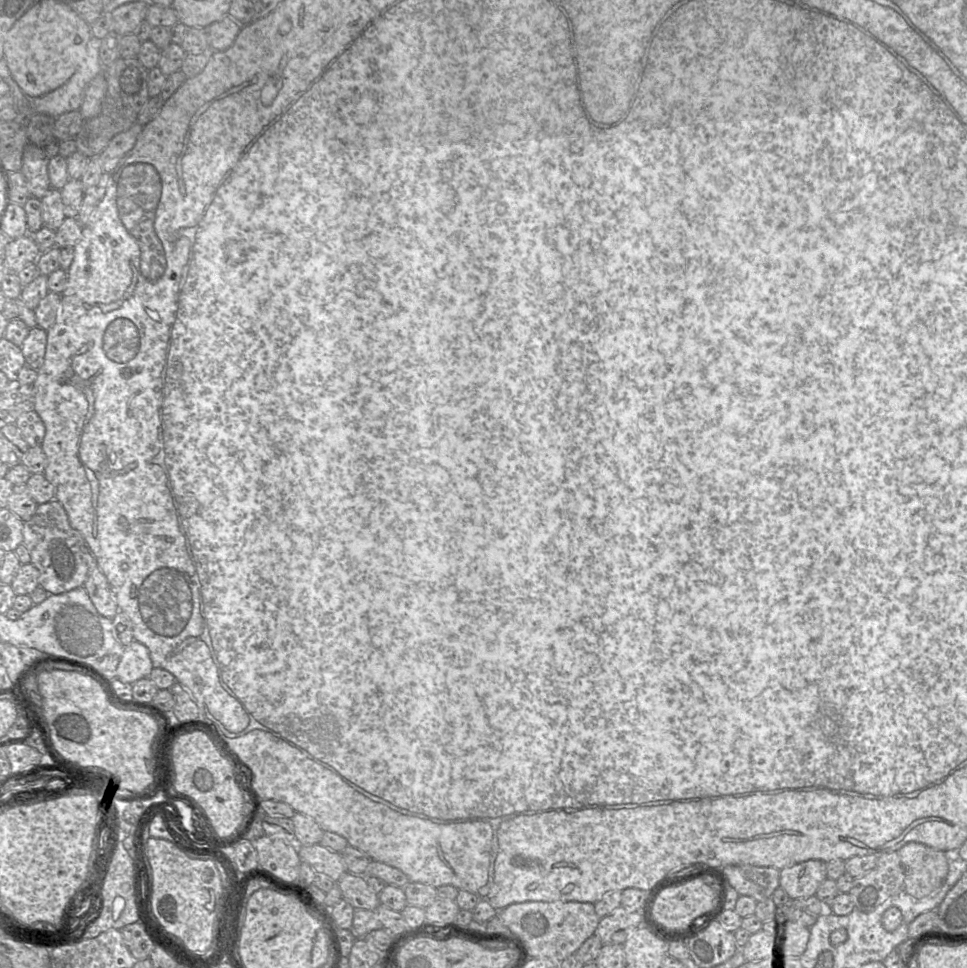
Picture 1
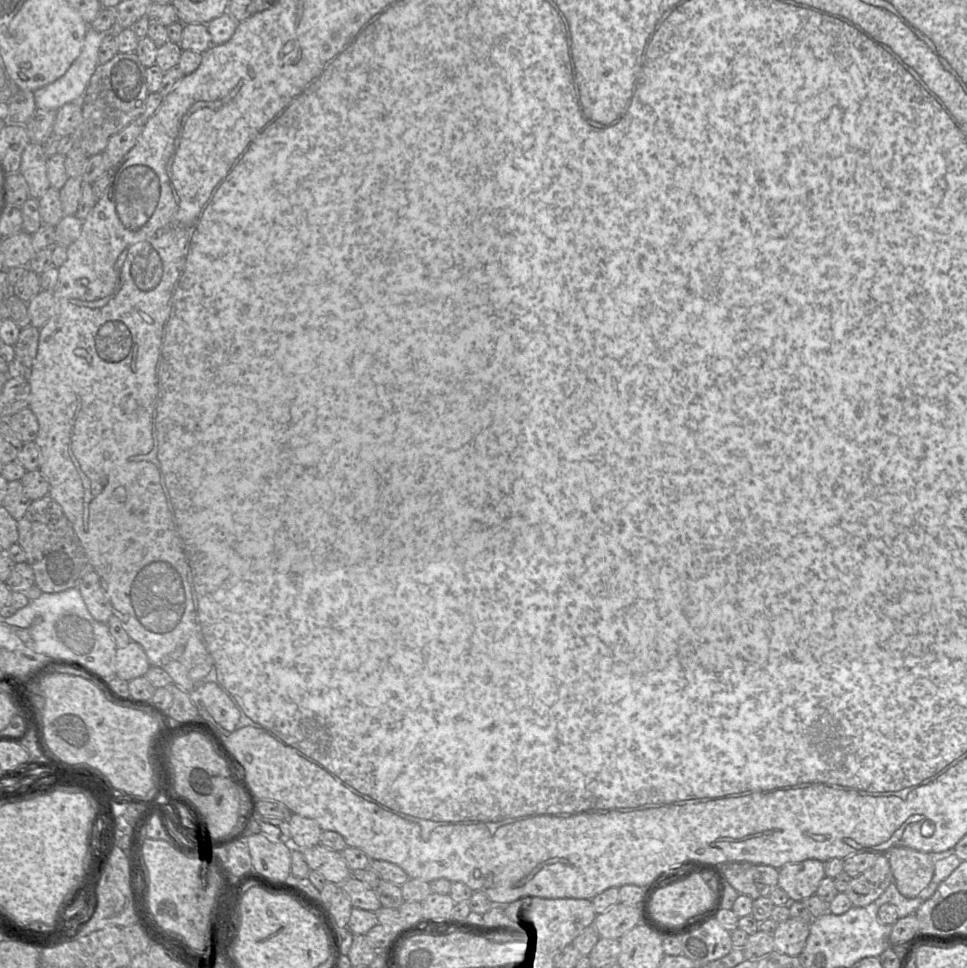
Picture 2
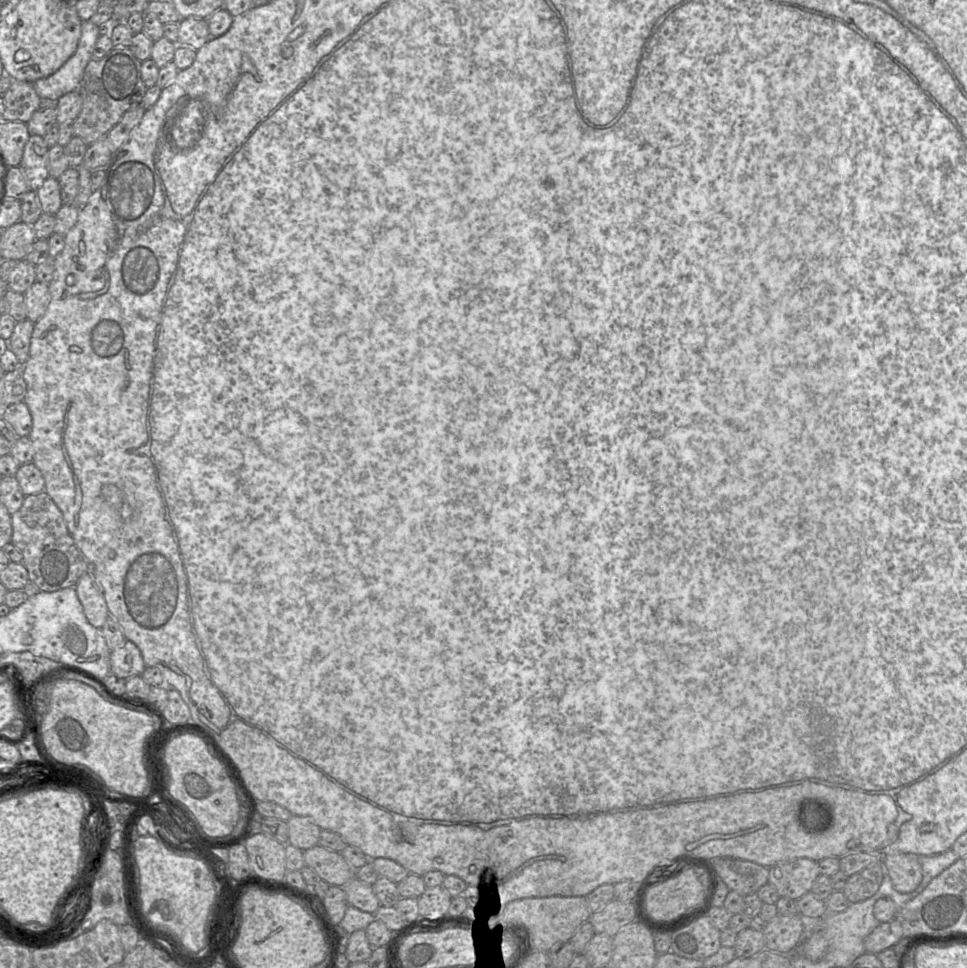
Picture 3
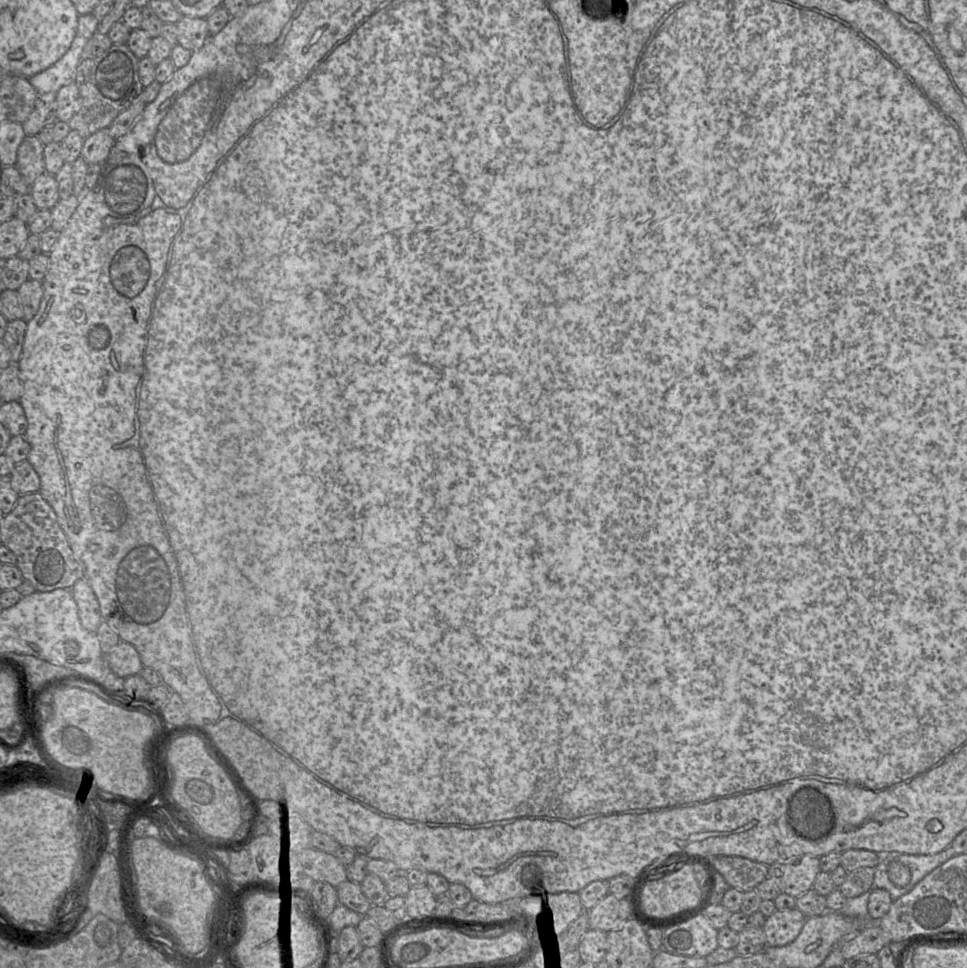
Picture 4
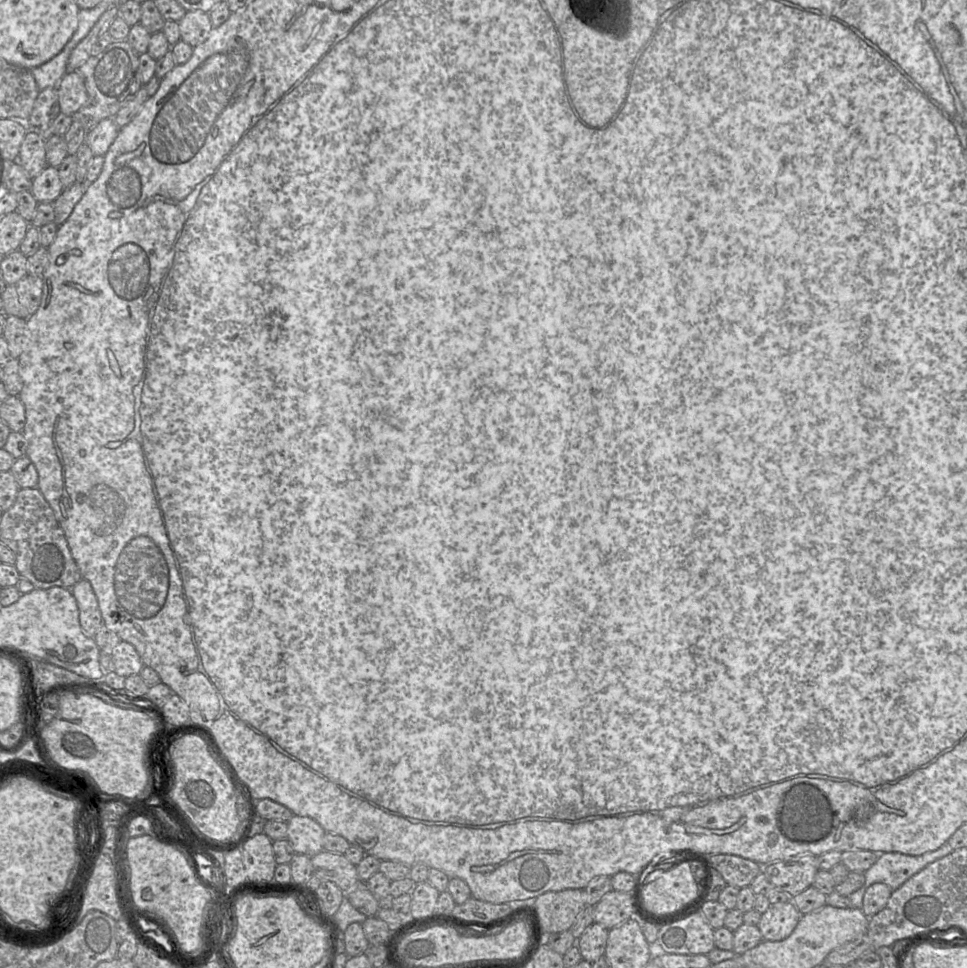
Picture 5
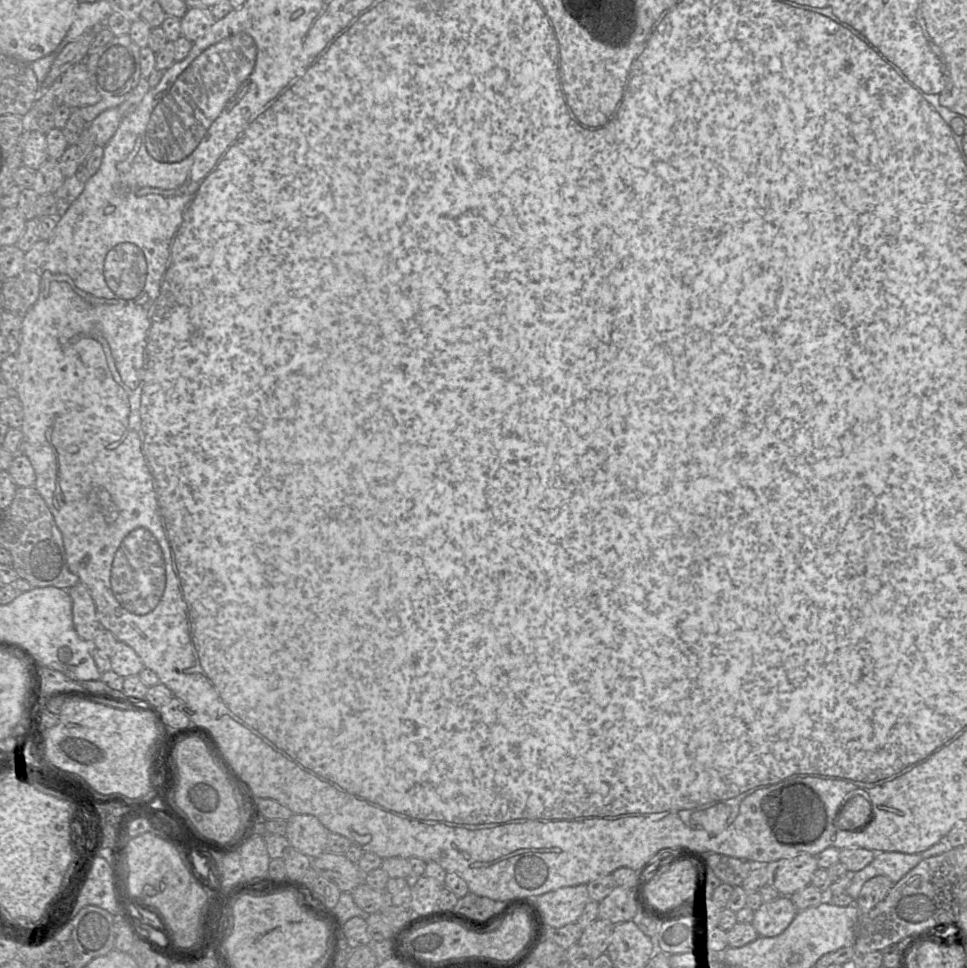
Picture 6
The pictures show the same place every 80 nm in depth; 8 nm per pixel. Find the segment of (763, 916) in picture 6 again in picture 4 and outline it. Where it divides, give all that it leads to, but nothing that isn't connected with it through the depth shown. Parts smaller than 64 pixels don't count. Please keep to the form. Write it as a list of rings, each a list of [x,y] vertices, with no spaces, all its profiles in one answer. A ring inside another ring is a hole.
[[[798,909],[775,910],[766,918],[763,931],[769,947],[781,947],[793,942],[806,921],[806,916]]]

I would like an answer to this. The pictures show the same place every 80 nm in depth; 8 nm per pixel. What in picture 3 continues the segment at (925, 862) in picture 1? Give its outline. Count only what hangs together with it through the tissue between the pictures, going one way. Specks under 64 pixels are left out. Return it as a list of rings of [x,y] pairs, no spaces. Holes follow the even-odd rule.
[[[889,853],[883,862],[894,888],[901,893],[913,891],[922,881],[922,867],[914,853]]]

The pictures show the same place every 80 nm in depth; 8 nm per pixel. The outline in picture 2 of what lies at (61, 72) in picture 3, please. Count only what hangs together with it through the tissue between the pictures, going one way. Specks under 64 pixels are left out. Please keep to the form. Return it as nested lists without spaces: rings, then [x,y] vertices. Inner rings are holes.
[[[88,28],[80,55],[64,75],[33,92],[37,109],[57,111],[63,105],[80,102],[99,65],[99,48],[104,34]]]

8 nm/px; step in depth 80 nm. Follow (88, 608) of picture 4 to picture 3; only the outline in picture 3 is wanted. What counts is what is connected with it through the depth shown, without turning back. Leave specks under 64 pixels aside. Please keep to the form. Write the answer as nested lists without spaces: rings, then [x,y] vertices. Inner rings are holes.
[[[91,571],[79,578],[75,589],[87,620],[92,626],[101,629],[109,616],[109,611]]]

